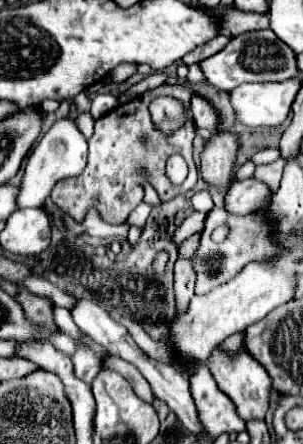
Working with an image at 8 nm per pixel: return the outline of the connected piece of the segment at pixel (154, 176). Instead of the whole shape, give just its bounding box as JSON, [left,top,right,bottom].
[51,85,197,225]

